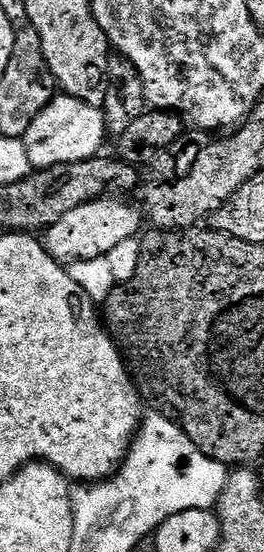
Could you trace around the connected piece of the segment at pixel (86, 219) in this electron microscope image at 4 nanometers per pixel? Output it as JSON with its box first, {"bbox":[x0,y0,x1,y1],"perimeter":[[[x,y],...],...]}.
{"bbox":[46,199,140,262],"perimeter":[[[111,199],[94,200],[85,206],[77,206],[77,210],[69,210],[69,214],[65,214],[65,218],[61,218],[56,224],[46,229],[47,253],[60,262],[97,260],[106,257],[107,252],[113,250],[113,246],[118,246],[126,240],[136,239],[140,235],[140,209],[135,206],[130,208],[123,200]]]}

